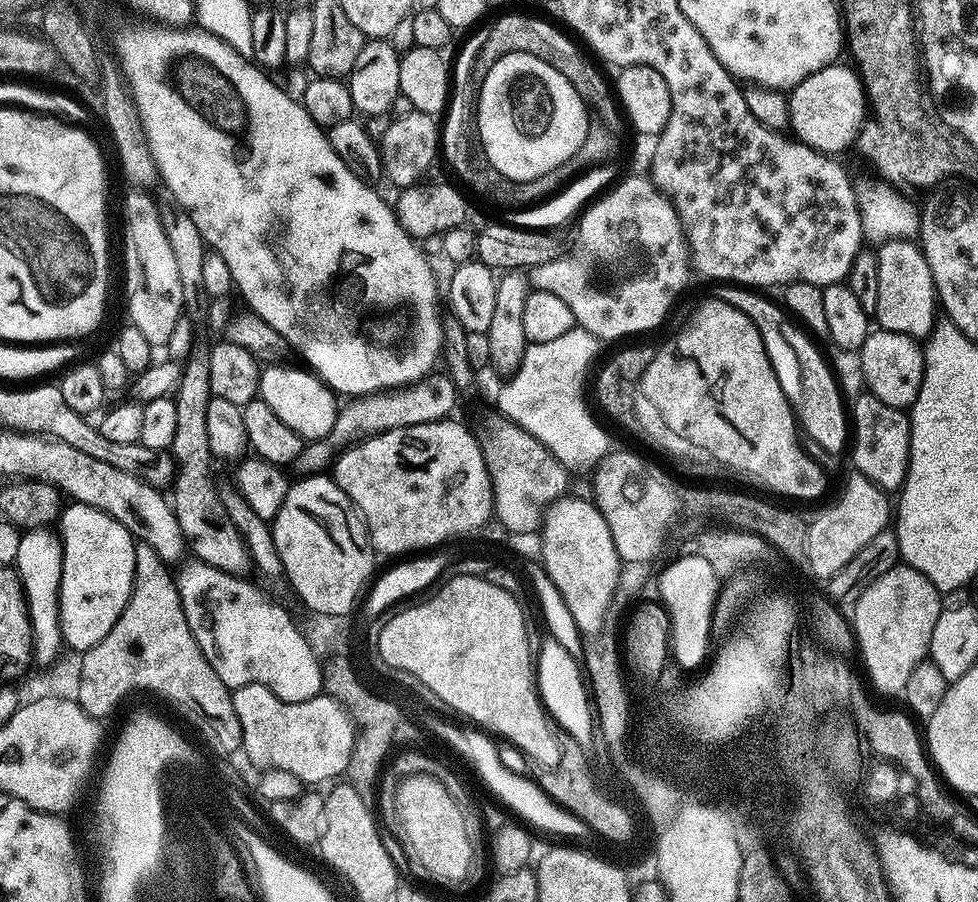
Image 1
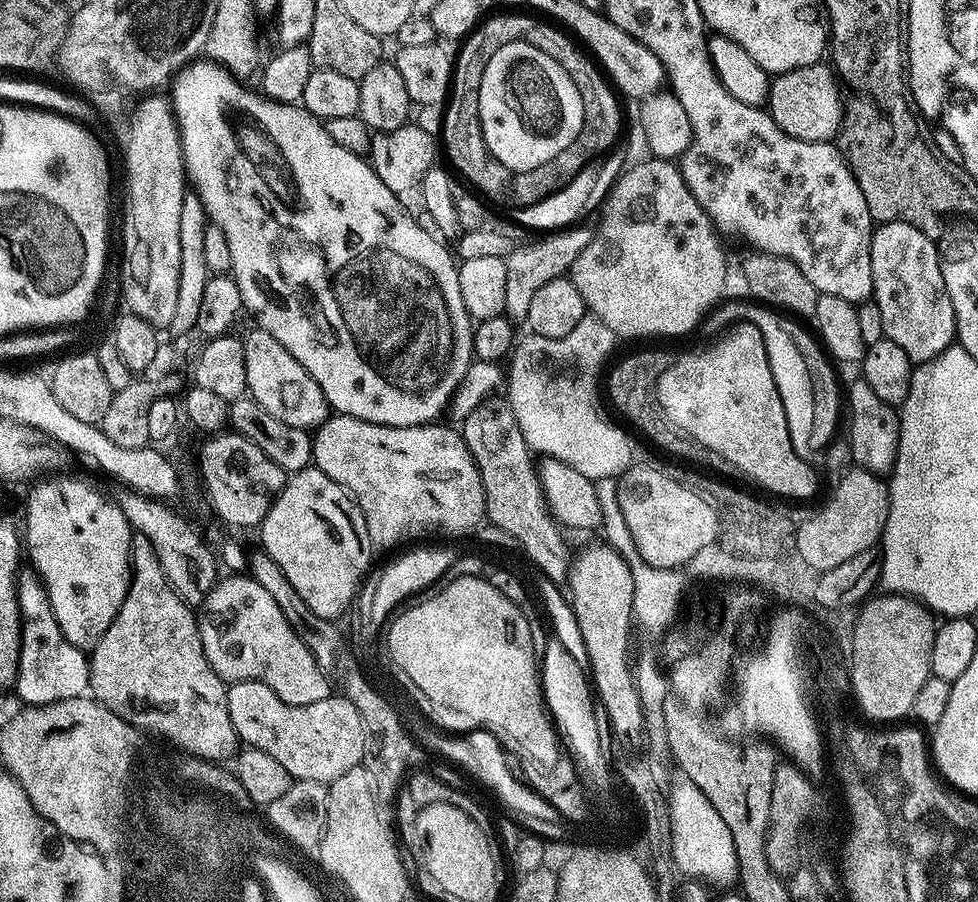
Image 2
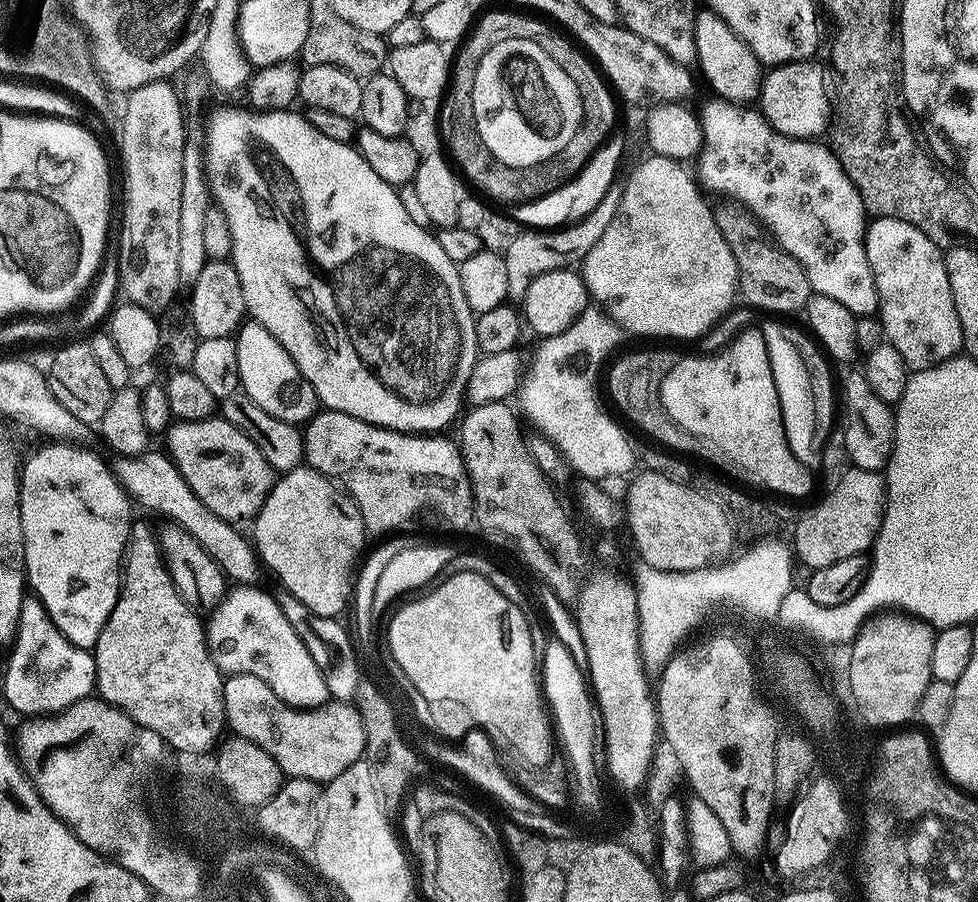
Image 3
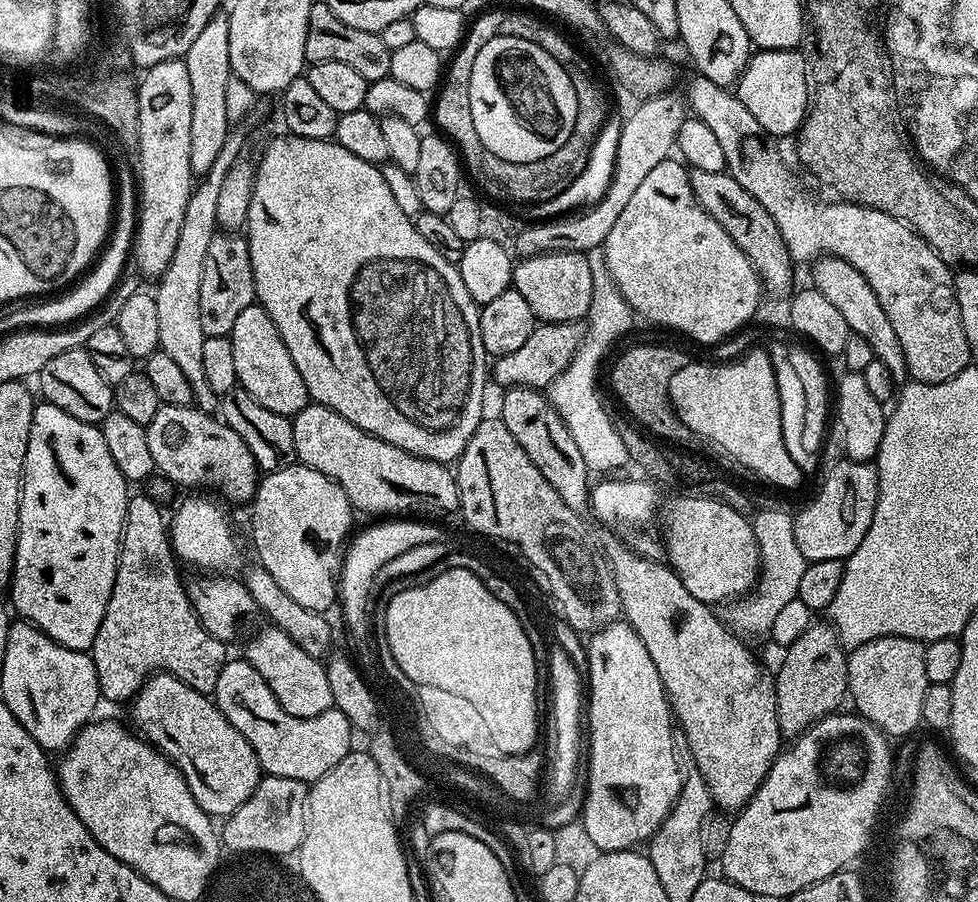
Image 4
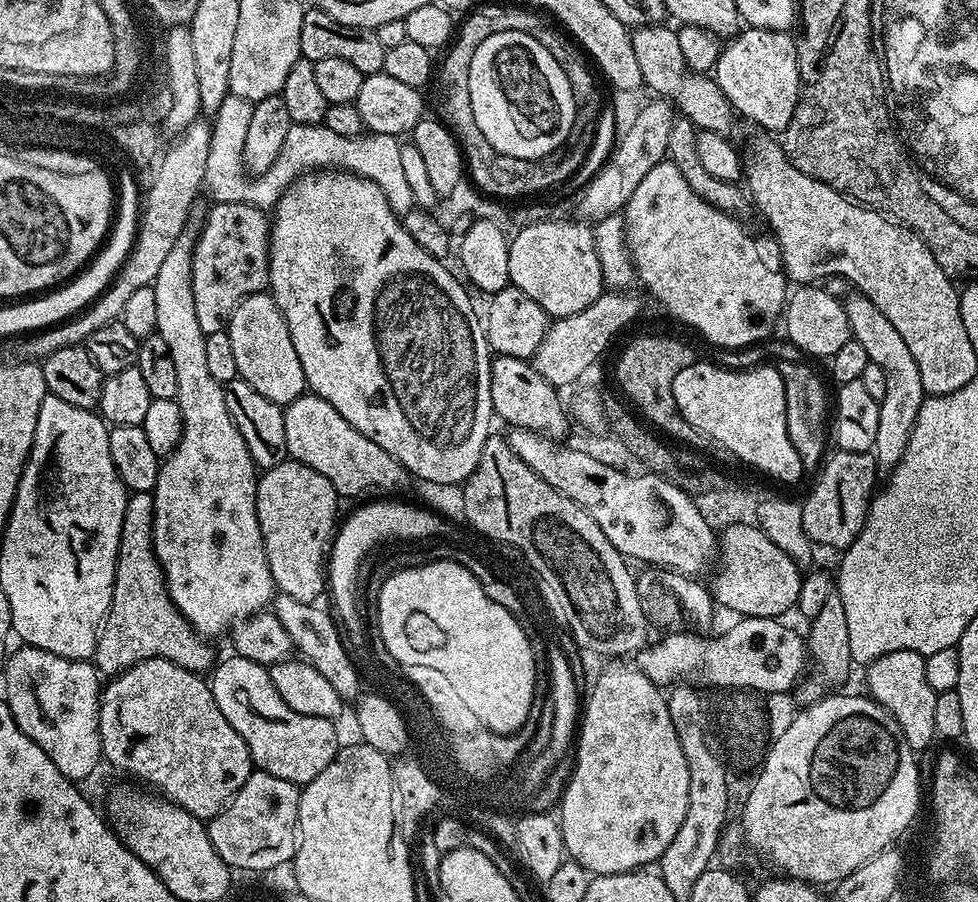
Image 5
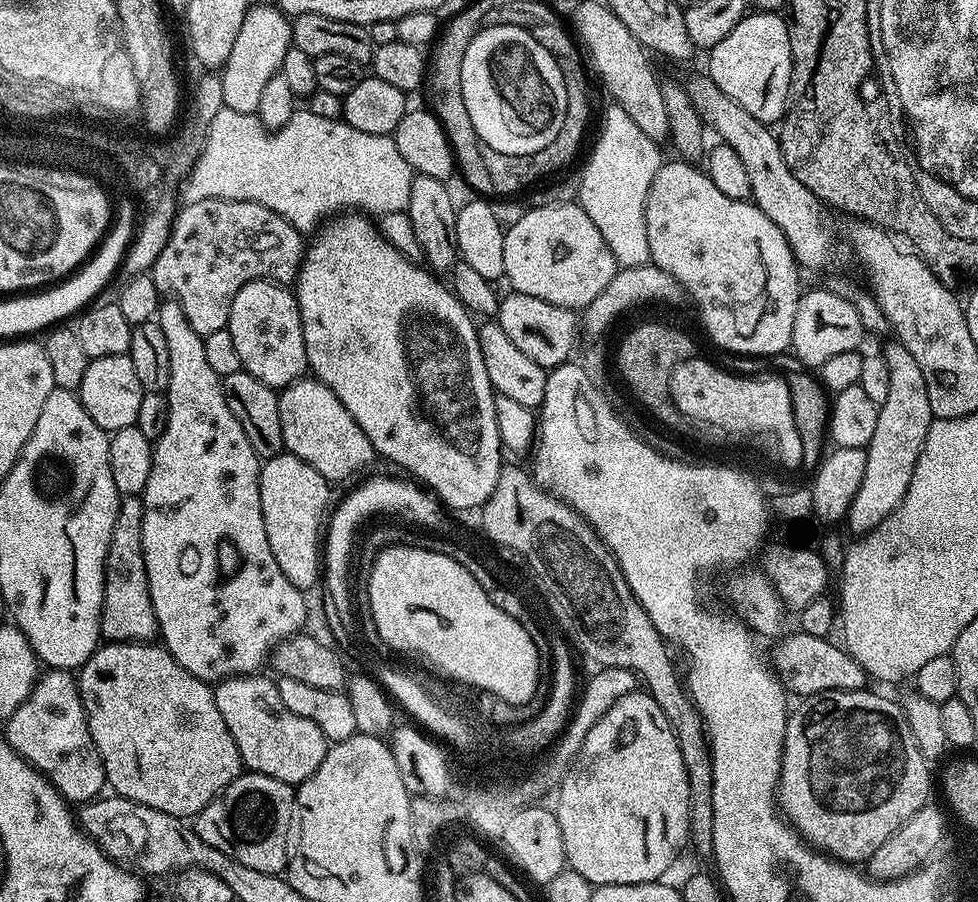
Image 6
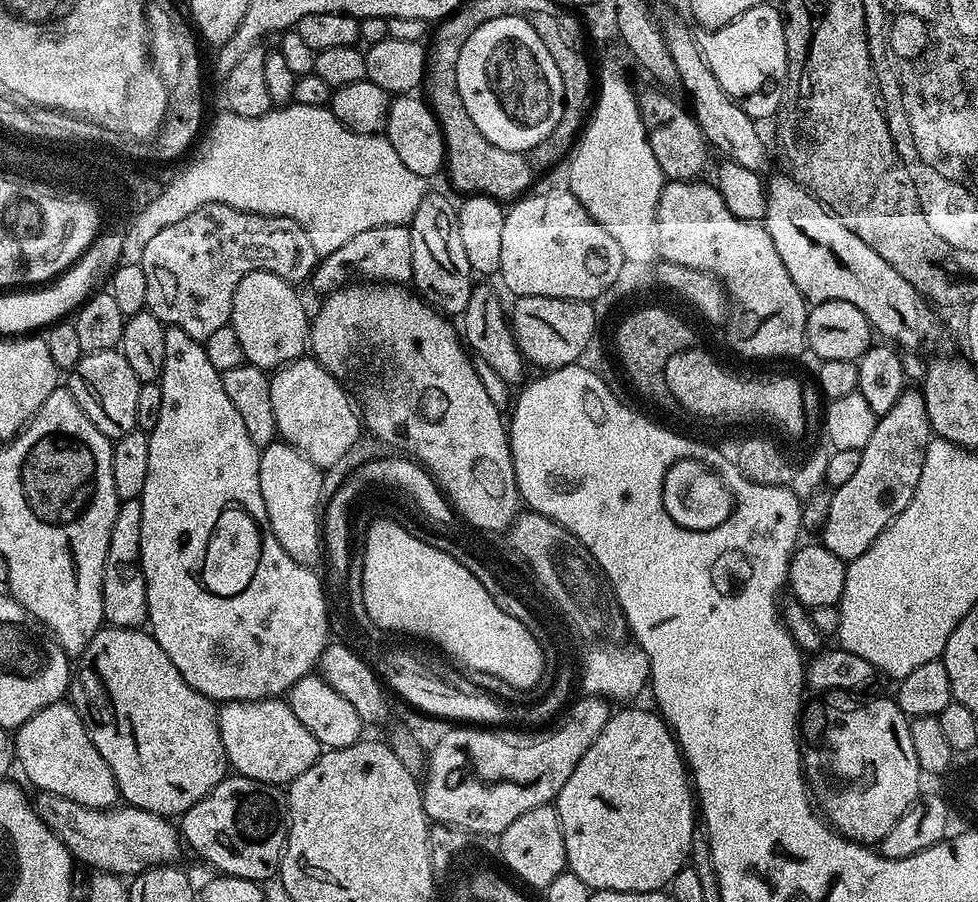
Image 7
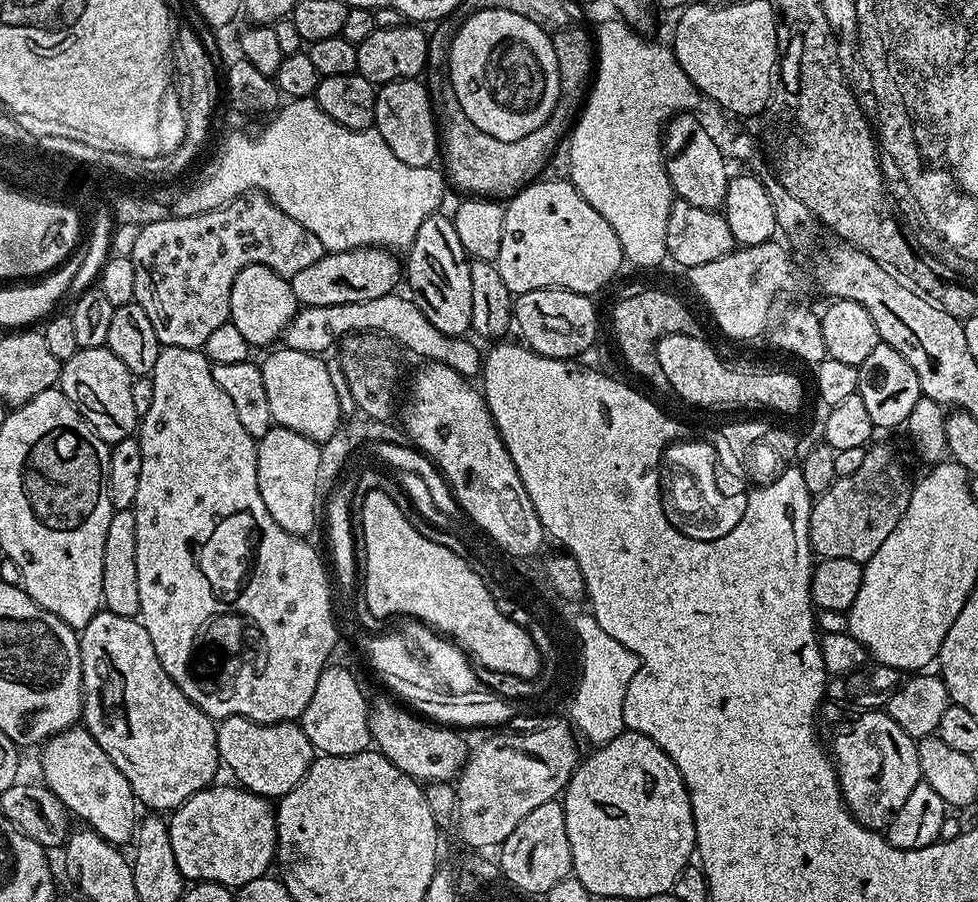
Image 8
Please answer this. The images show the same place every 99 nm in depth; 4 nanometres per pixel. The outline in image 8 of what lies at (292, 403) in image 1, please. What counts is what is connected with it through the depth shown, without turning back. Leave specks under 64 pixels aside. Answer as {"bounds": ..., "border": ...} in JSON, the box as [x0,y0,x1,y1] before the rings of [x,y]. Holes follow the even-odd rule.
{"bounds":[230,264,298,346],"border":[[[251,264],[242,270],[242,274],[238,274],[238,278],[234,278],[234,286],[230,290],[230,322],[238,326],[238,331],[246,337],[249,346],[275,345],[283,337],[296,311],[298,305],[291,283],[274,270],[261,264]]]}

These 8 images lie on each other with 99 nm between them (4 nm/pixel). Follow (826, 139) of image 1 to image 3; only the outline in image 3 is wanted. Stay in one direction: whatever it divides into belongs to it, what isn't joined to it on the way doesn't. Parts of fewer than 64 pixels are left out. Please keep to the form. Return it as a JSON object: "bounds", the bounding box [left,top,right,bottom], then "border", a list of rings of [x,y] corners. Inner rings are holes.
{"bounds":[758,59,830,140],"border":[[[815,59],[777,64],[763,73],[758,95],[758,111],[774,131],[793,140],[810,140],[830,124],[830,88],[824,85],[824,68]]]}

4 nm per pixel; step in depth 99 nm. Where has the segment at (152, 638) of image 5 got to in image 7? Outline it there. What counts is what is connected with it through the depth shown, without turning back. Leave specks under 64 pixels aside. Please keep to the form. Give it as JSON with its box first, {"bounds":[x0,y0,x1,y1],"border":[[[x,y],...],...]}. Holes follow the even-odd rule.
{"bounds":[102,500,148,629],"border":[[[139,500],[119,501],[112,518],[110,546],[104,551],[102,574],[102,606],[105,621],[114,628],[143,629],[148,624],[146,582],[140,569],[140,539],[142,538],[142,506]]]}

